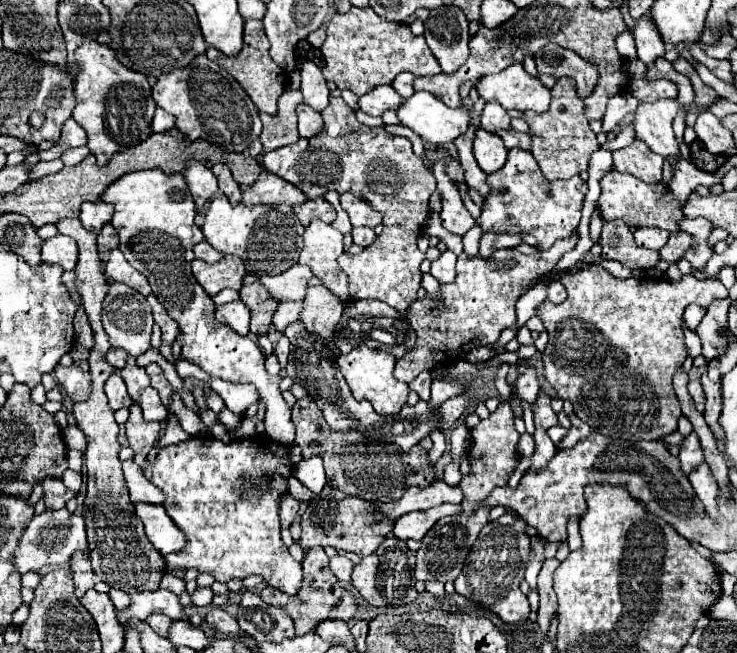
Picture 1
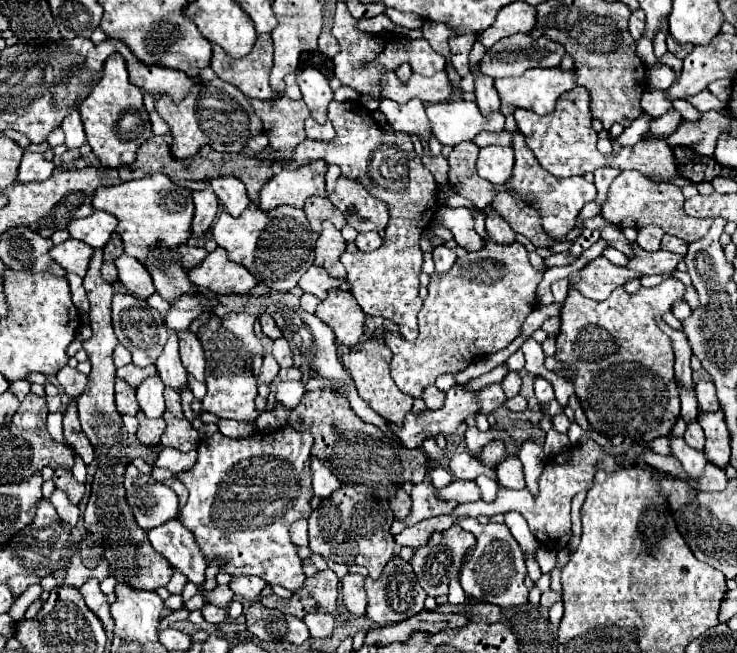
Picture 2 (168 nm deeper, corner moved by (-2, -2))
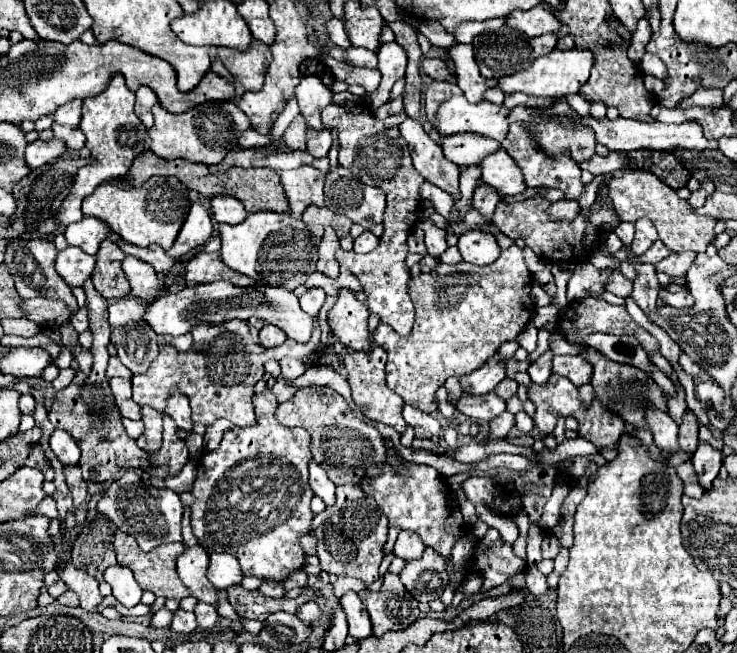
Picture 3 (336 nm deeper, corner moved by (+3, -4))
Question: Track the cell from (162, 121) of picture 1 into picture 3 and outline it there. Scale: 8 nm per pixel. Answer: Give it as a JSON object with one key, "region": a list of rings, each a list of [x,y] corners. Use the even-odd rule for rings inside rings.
{"region":[[[142,87],[142,89],[138,89],[136,91],[136,115],[138,115],[138,119],[146,125],[146,127],[152,127],[152,105],[156,103],[156,97],[152,97],[154,95],[154,91],[152,89],[148,89],[148,87]]]}

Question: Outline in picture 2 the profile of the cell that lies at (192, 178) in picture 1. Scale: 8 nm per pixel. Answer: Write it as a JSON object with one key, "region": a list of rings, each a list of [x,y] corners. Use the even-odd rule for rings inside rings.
{"region":[[[207,187],[203,191],[193,191],[193,201],[195,201],[195,217],[191,231],[195,237],[199,237],[211,227],[215,215],[219,213],[219,199],[211,191],[211,187]]]}

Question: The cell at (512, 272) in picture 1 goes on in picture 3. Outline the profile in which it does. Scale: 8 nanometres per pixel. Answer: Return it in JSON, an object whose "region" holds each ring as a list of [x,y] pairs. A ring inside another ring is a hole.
{"region":[[[512,245],[500,253],[500,257],[484,267],[460,261],[456,265],[436,265],[430,273],[420,273],[410,279],[410,297],[414,301],[416,319],[414,327],[406,337],[400,337],[386,323],[380,323],[374,331],[374,345],[382,347],[388,353],[386,361],[386,381],[392,391],[396,391],[404,403],[414,405],[424,413],[438,409],[436,391],[446,383],[448,377],[464,377],[474,369],[482,367],[488,357],[496,355],[498,347],[504,341],[512,341],[534,317],[534,303],[530,297],[532,275],[524,263],[522,251]]]}

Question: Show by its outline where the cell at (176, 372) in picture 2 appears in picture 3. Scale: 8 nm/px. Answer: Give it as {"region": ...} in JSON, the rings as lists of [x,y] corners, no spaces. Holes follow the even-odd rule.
{"region":[[[172,393],[172,397],[168,399],[166,413],[174,419],[178,429],[184,429],[188,433],[194,431],[194,421],[190,419],[190,405],[188,405],[186,397],[182,397],[180,393]]]}

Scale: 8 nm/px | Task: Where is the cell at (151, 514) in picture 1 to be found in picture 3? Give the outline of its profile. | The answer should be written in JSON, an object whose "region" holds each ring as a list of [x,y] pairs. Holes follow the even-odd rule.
{"region":[[[202,547],[186,549],[184,555],[178,557],[178,577],[188,589],[192,589],[192,595],[198,601],[204,601],[216,607],[220,591],[206,577],[208,563],[210,563],[210,557]]]}

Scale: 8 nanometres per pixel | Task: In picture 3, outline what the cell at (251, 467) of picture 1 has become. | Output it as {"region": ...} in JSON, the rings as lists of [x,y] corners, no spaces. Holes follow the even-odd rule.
{"region":[[[266,389],[252,397],[256,425],[248,427],[234,427],[224,433],[220,449],[208,451],[202,457],[198,467],[198,477],[192,487],[194,505],[192,509],[192,531],[200,545],[208,553],[226,551],[240,561],[244,575],[254,575],[258,579],[270,581],[284,581],[290,573],[304,567],[306,555],[300,547],[300,537],[312,531],[314,513],[310,509],[310,501],[314,491],[308,483],[308,463],[312,461],[310,453],[310,433],[300,427],[282,427],[276,417],[276,395]],[[228,481],[248,481],[238,489],[228,493]]]}

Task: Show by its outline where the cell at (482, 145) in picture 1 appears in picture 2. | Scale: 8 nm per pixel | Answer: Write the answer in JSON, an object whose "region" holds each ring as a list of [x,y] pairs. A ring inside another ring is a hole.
{"region":[[[487,145],[479,151],[477,159],[477,173],[495,183],[503,185],[513,171],[513,149],[511,147],[501,147],[501,145]]]}

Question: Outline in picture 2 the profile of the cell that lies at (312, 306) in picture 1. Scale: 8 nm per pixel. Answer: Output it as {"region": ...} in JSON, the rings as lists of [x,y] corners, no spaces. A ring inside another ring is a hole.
{"region":[[[329,291],[315,311],[315,315],[327,323],[337,339],[337,345],[355,347],[363,335],[363,311],[355,303],[355,297],[349,291]]]}

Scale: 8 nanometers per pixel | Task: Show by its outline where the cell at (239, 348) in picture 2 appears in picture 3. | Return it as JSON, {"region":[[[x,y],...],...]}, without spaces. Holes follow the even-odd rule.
{"region":[[[232,319],[218,325],[202,323],[192,331],[192,349],[186,353],[176,351],[170,343],[160,343],[160,355],[154,359],[150,369],[144,375],[132,377],[134,401],[138,405],[150,405],[156,411],[164,413],[166,399],[172,391],[178,391],[188,397],[192,407],[194,423],[204,427],[212,425],[216,419],[228,419],[235,426],[254,425],[256,417],[252,407],[254,385],[264,375],[264,363],[268,359],[280,359],[290,349],[280,345],[276,349],[266,349],[254,341],[246,321]]]}

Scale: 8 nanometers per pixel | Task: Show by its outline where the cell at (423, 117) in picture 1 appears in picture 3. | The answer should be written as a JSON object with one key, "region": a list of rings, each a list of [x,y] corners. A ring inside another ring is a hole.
{"region":[[[454,95],[450,97],[450,101],[444,101],[436,113],[436,121],[438,121],[438,131],[442,137],[446,135],[456,135],[456,133],[478,133],[496,141],[504,141],[506,133],[508,133],[508,117],[510,109],[506,109],[504,105],[494,105],[488,101],[478,101],[478,103],[470,103],[466,101],[464,95]]]}

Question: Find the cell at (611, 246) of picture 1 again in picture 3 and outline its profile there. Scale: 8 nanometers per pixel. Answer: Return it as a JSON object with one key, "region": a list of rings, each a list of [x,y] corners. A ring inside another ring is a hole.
{"region":[[[672,253],[660,263],[656,263],[656,271],[662,271],[670,277],[684,277],[690,265],[694,263],[694,253]]]}

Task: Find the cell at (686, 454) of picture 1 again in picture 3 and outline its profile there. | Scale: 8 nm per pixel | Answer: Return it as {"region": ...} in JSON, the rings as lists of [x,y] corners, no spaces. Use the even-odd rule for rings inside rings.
{"region":[[[686,411],[682,417],[682,425],[678,431],[678,445],[686,453],[694,453],[694,449],[698,447],[698,419],[690,411]]]}

